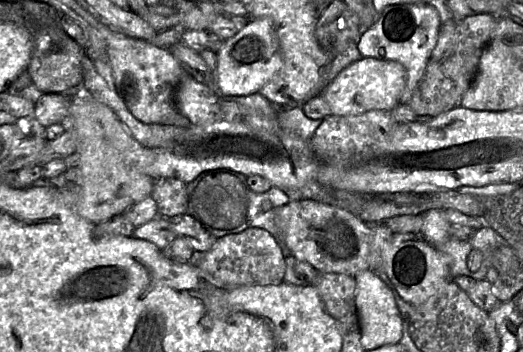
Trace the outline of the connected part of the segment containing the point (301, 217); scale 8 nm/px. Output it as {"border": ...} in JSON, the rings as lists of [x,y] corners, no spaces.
{"border":[[[310,199],[291,200],[275,210],[279,219],[279,238],[277,239],[282,238],[288,253],[296,260],[309,263],[320,274],[337,273],[355,277],[359,272],[370,269],[371,225],[353,213]]]}

